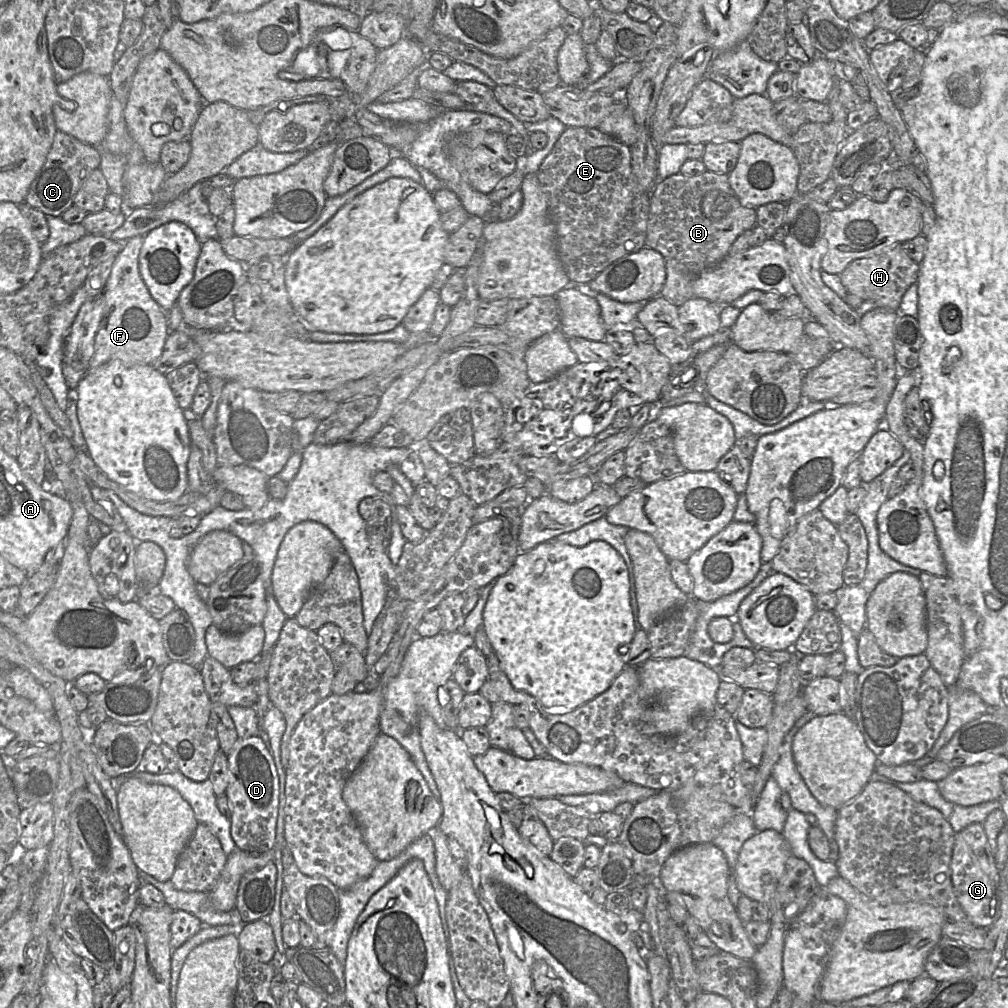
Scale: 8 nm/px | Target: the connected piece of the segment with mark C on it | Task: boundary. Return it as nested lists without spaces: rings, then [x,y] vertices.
[[[57,130],[46,161],[33,180],[24,202],[46,216],[61,216],[74,203],[82,182],[94,169],[99,168],[101,155],[98,147]]]

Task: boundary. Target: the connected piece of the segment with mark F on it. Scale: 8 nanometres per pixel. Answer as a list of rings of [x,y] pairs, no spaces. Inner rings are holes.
[[[143,235],[128,239],[115,257],[102,292],[105,309],[95,336],[89,369],[97,368],[111,359],[119,359],[125,365],[152,365],[162,354],[169,328],[166,312],[152,298],[139,272],[143,240]]]

